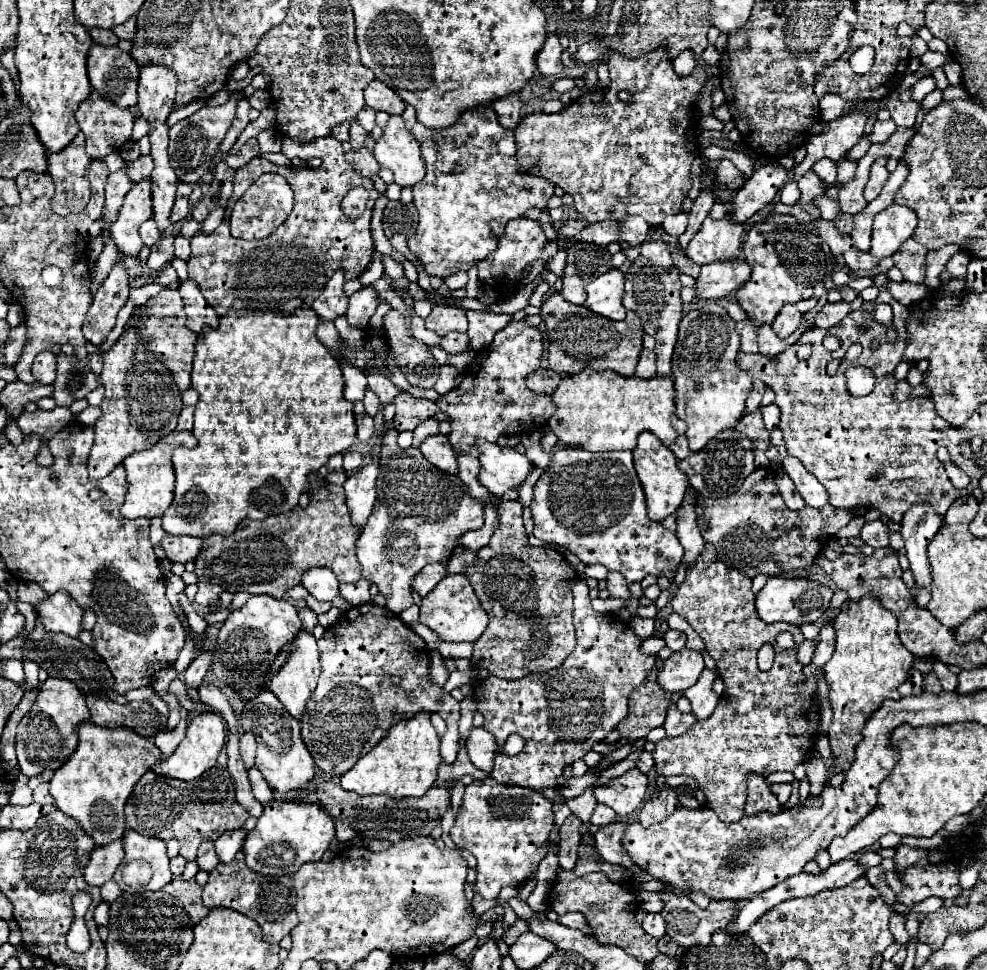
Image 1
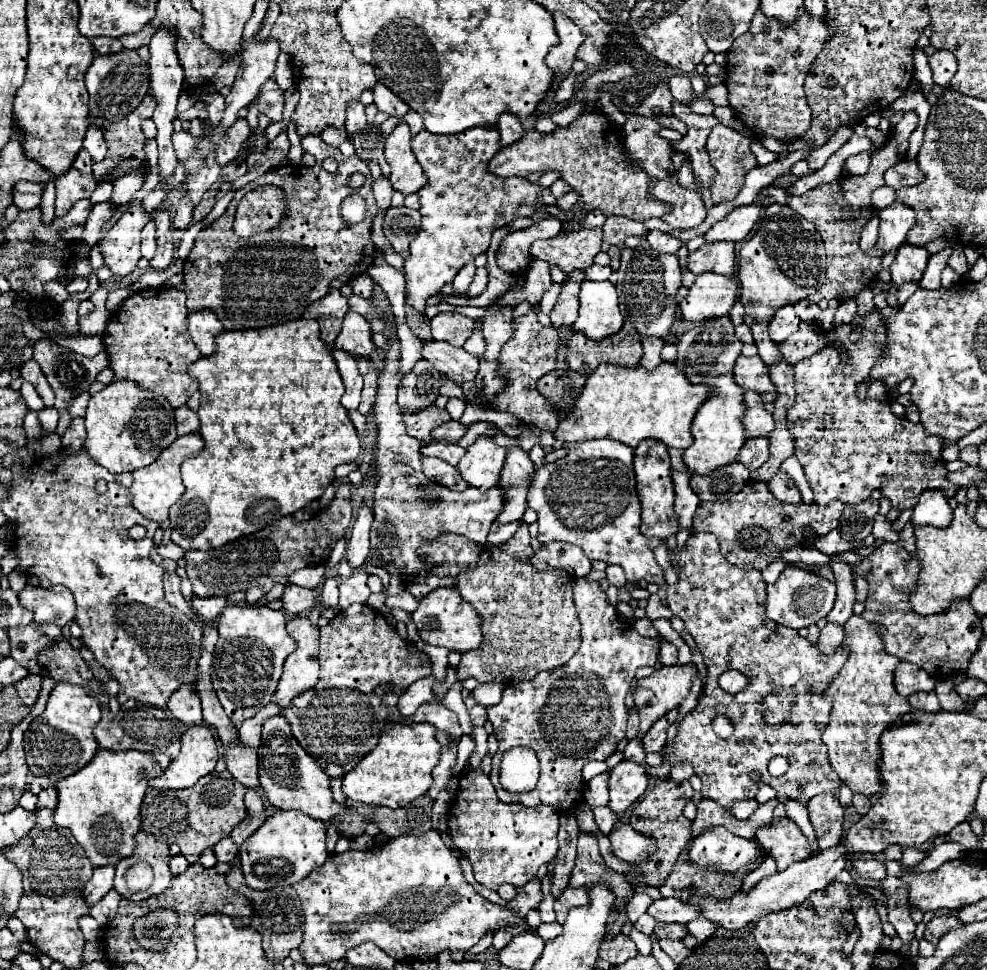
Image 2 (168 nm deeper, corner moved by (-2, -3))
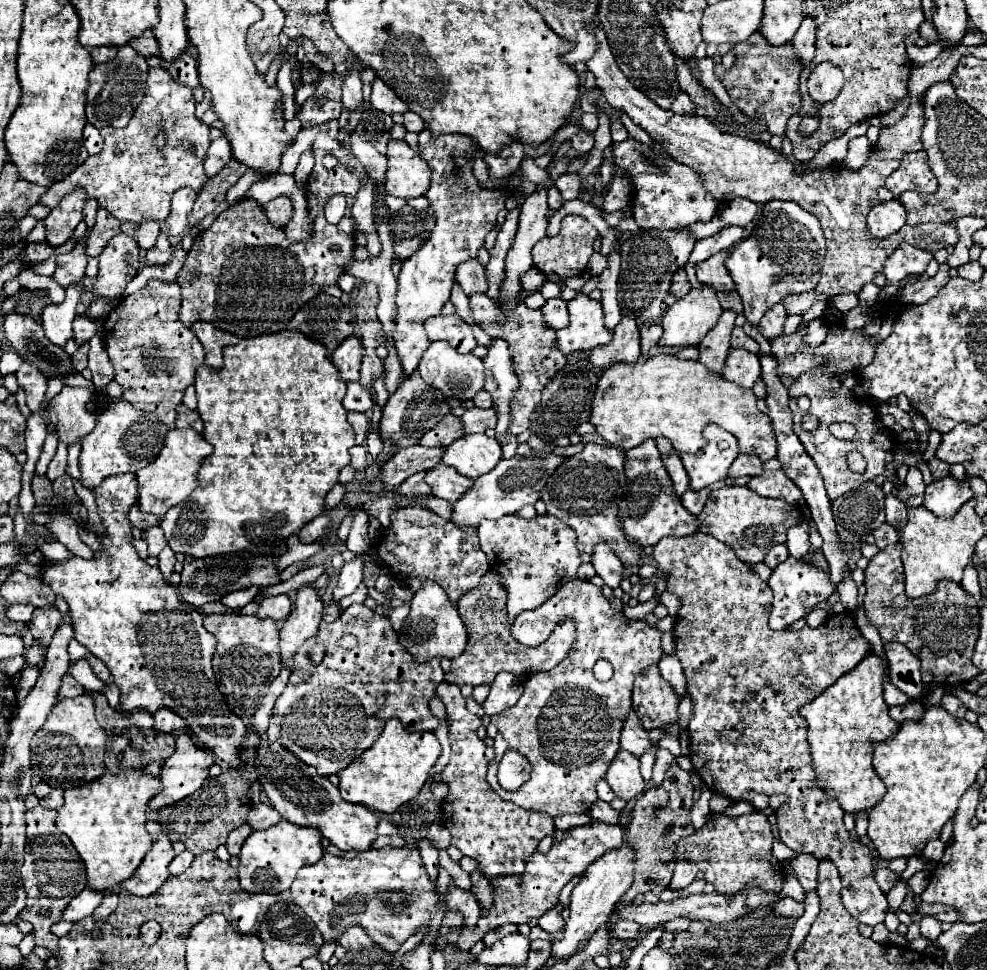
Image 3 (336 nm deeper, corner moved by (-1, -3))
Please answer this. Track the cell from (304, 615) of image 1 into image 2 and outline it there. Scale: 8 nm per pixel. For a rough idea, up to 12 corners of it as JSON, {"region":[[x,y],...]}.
{"region":[[335,577],[324,581],[321,611],[333,608],[339,601]]}

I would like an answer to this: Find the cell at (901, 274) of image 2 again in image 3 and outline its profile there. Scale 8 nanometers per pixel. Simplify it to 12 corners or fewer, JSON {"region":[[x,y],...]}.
{"region":[[901,243],[887,257],[889,283],[921,275],[933,253]]}

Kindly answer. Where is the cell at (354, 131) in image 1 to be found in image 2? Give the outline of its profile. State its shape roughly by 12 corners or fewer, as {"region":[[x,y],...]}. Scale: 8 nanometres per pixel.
{"region":[[360,99],[348,101],[348,135],[366,127],[364,105]]}

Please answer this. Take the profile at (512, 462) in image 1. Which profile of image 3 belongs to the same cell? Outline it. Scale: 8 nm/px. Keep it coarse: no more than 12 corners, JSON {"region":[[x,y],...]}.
{"region":[[485,433],[455,439],[445,465],[477,479],[501,461]]}

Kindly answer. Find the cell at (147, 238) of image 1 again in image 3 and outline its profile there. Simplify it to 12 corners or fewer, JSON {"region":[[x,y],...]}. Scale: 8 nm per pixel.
{"region":[[143,221],[135,235],[139,247],[151,249],[159,221]]}

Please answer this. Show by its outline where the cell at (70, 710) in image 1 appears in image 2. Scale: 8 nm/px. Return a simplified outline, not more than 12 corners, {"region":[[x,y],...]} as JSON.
{"region":[[56,683],[24,733],[34,775],[60,781],[98,753],[100,705]]}

